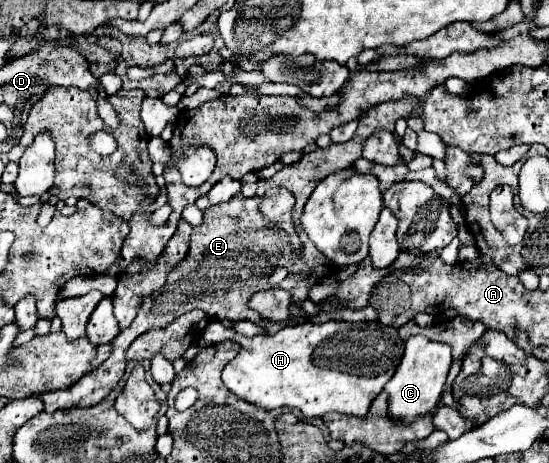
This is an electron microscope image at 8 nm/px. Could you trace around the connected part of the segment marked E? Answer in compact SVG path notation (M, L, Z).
M242 193L234 195L228 203L220 203L214 207L208 207L204 211L204 223L200 227L194 227L190 251L188 255L168 273L168 279L160 291L154 291L150 297L146 297L140 305L140 311L132 325L124 331L120 331L112 341L112 355L88 377L82 377L76 385L52 393L40 393L36 395L44 403L46 413L54 413L58 409L70 409L70 407L92 407L100 403L122 379L124 375L124 353L130 347L130 343L140 337L142 333L150 329L160 329L168 325L178 315L184 315L192 309L202 309L206 315L214 319L226 319L226 321L242 321L248 319L256 323L258 327L264 327L266 321L260 319L258 313L250 311L246 301L252 293L260 289L270 289L270 275L276 267L288 269L288 277L284 283L280 283L280 289L286 289L290 293L296 293L296 301L306 301L308 291L322 281L330 271L336 271L336 265L330 263L322 253L294 253L290 249L288 233L284 233L278 225L268 221L260 211L260 195L246 199Z

